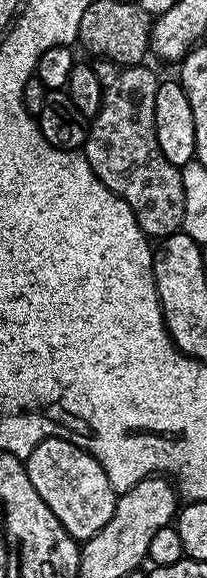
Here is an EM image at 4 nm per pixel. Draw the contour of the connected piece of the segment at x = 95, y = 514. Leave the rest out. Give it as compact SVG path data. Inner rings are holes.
M44 439L31 449L23 462L27 477L31 477L31 485L35 485L39 497L47 501L47 509L55 513L70 537L78 541L90 539L103 529L103 525L107 525L107 521L111 521L118 492L113 490L107 473L103 473L103 465L99 465L99 461L84 449L66 439Z

